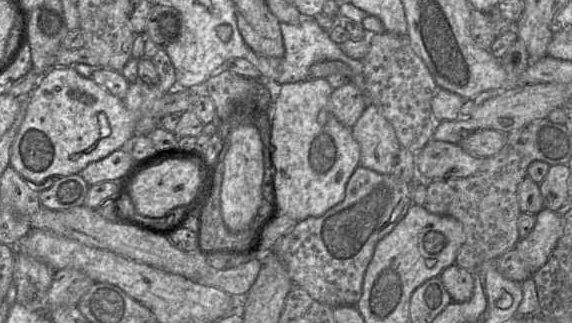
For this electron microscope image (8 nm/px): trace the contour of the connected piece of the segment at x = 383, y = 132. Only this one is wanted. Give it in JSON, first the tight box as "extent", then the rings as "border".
{"extent":[351,105,401,174],"border":[[[368,105],[351,130],[360,148],[360,165],[379,174],[392,174],[401,146],[393,126],[378,108]]]}

